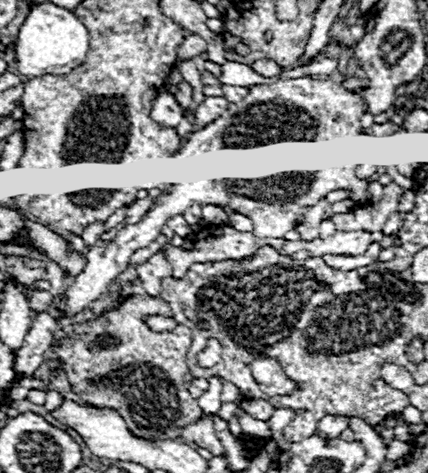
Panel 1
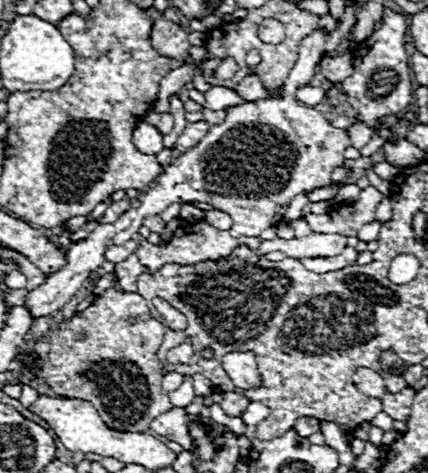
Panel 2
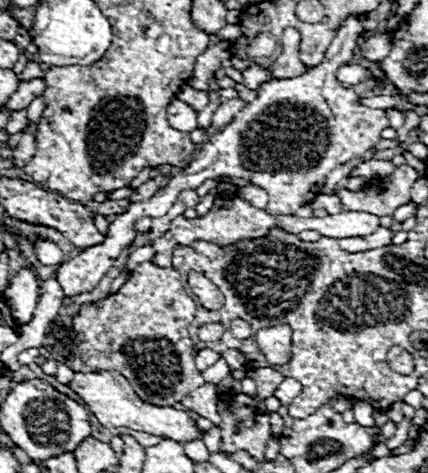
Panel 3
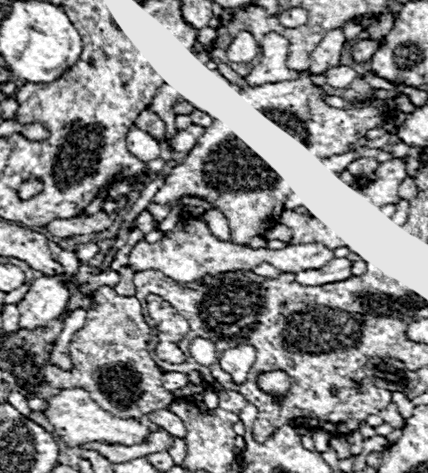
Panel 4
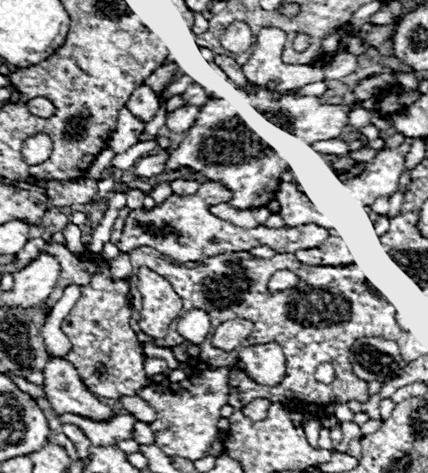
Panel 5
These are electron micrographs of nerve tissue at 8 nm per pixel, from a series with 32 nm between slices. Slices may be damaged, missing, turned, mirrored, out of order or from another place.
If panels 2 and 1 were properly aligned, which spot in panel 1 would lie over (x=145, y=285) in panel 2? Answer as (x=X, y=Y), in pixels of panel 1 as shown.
(x=170, y=288)

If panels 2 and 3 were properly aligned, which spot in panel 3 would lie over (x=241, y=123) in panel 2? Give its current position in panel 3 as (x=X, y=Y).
(x=278, y=100)

